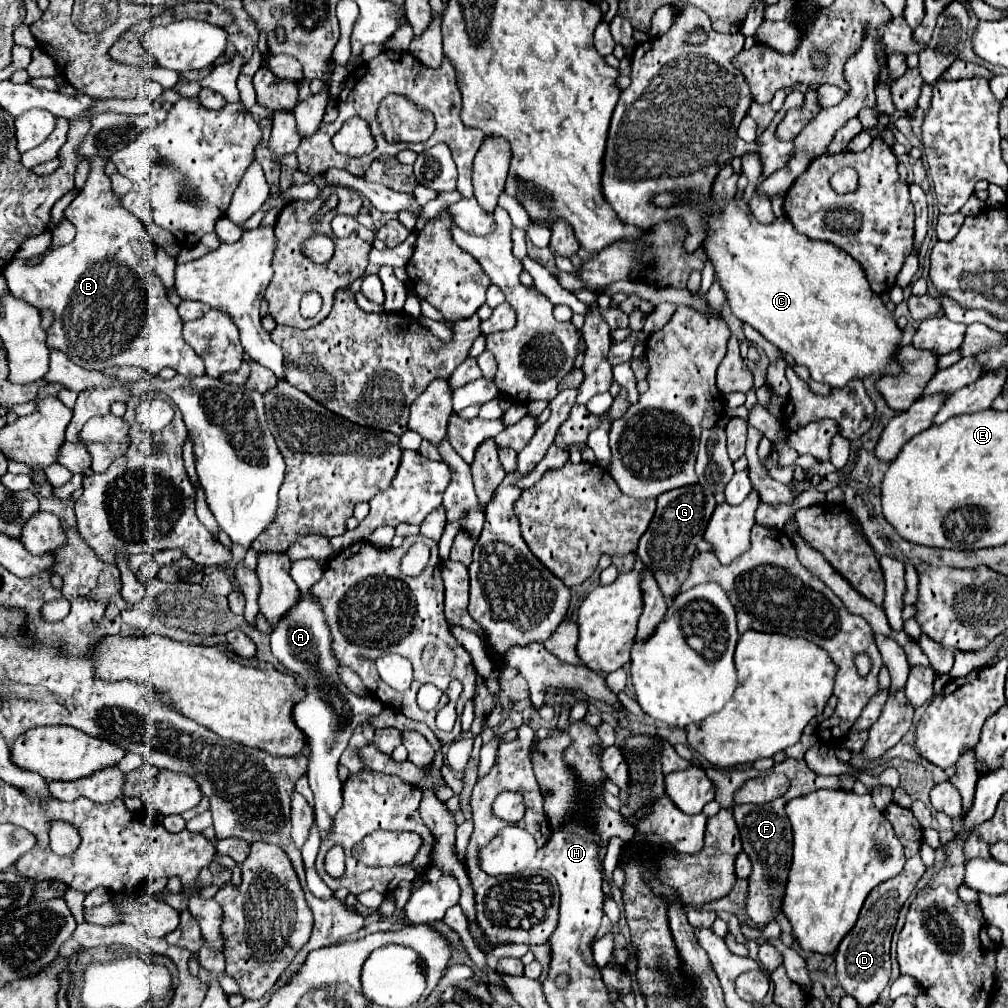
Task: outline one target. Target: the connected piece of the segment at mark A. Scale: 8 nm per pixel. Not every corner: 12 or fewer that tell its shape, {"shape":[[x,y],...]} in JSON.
{"shape":[[311,588],[271,632],[301,680],[291,716],[307,740],[321,838],[343,804],[339,756],[383,704],[341,682]]}

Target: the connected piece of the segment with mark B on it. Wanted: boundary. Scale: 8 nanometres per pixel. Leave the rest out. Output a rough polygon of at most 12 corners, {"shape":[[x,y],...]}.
{"shape":[[105,162],[67,206],[73,242],[11,260],[47,346],[103,370],[203,376],[155,244]]}

